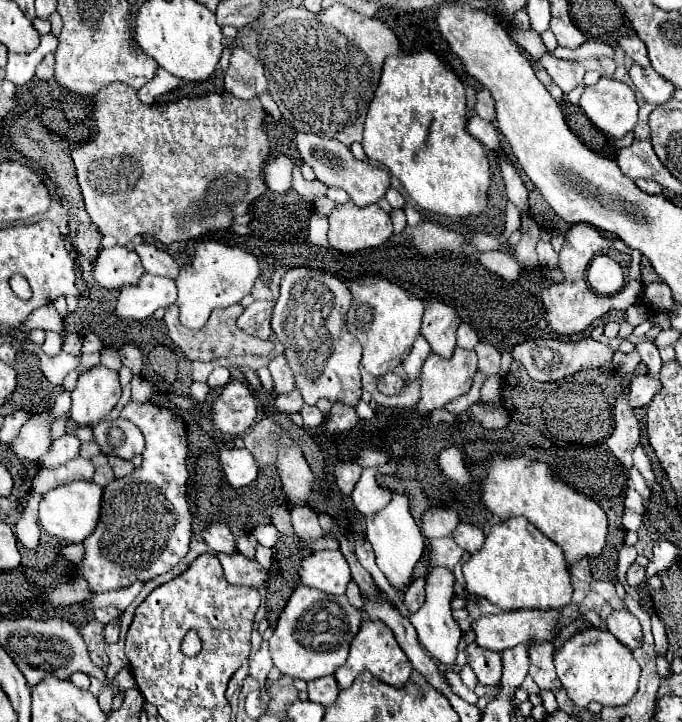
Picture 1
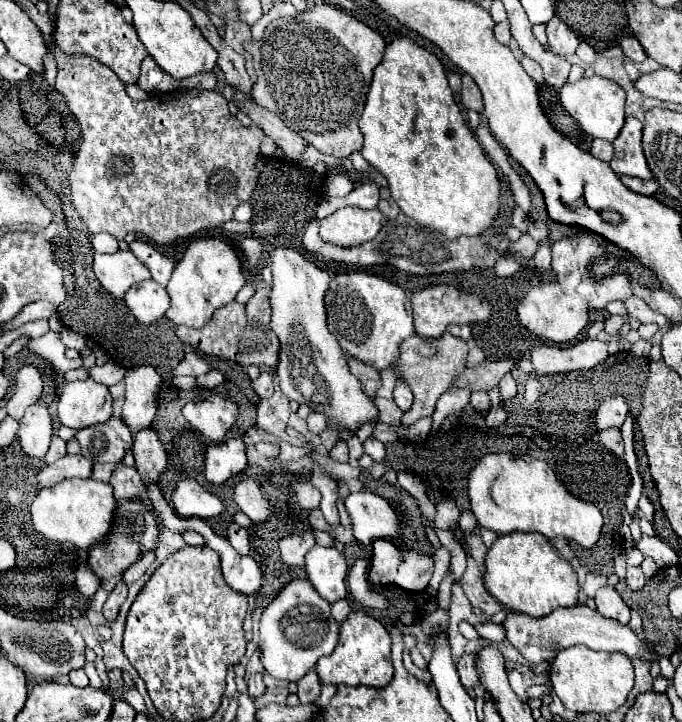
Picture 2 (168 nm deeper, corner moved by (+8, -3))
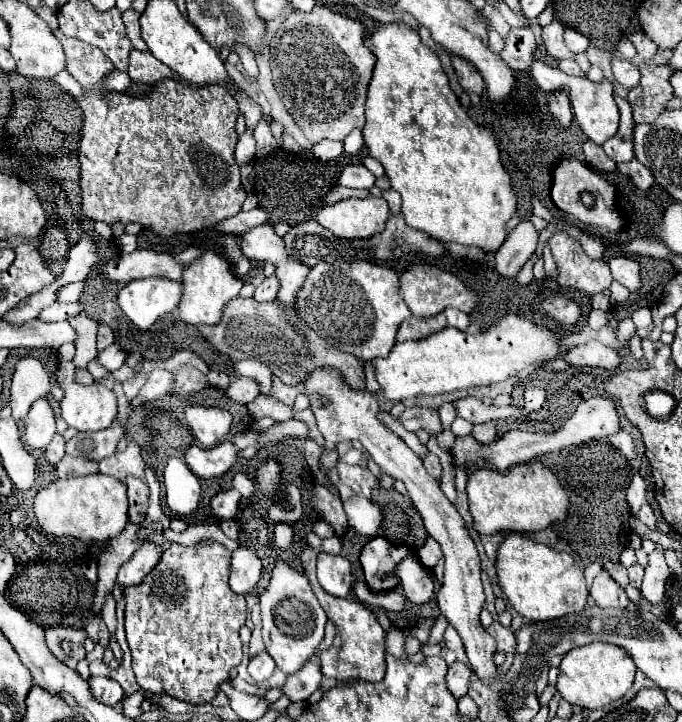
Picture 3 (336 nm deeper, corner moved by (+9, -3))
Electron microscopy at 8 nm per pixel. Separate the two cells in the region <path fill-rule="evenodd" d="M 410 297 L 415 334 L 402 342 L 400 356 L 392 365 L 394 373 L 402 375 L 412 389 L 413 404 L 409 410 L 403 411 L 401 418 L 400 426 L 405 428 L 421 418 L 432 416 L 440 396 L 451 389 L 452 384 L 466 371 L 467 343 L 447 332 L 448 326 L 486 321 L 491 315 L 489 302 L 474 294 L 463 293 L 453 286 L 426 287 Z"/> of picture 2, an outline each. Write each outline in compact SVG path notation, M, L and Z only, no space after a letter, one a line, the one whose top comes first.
M453 286L426 287L426 289L422 289L421 292L414 293L410 297L415 334L424 337L425 340L437 340L437 338L442 337L448 326L486 321L491 315L489 302L474 294L463 293Z
M446 331L437 340L425 340L424 337L409 336L400 345L400 356L392 365L396 375L402 375L412 389L413 404L407 411L403 411L401 425L405 428L412 426L421 418L432 416L440 396L451 389L452 384L466 371L466 356L468 346L465 340L455 337Z

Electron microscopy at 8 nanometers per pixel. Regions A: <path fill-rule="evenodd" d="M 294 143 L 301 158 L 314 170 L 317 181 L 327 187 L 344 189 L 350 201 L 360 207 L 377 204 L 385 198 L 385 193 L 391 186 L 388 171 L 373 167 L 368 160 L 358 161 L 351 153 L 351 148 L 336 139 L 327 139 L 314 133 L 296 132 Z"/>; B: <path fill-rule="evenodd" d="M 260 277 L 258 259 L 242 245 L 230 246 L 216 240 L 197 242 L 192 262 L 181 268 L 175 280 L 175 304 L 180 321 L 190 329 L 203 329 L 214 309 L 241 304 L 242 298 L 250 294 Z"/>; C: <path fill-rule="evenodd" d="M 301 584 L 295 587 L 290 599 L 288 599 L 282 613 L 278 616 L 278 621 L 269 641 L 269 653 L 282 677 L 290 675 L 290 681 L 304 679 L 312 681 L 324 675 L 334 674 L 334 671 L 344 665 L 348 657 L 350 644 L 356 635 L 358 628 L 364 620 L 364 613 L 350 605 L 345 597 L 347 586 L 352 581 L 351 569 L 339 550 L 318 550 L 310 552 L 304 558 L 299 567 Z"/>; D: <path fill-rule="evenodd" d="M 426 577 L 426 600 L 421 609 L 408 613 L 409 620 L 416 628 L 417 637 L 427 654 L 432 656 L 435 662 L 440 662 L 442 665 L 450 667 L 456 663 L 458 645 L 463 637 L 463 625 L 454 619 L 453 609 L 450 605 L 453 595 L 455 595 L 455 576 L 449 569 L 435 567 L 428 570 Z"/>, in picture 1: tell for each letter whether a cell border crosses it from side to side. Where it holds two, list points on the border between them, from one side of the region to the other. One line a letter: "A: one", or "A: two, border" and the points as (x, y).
A: one
B: one
C: two, border (301, 584), (311, 585), (333, 595), (344, 595)
D: one

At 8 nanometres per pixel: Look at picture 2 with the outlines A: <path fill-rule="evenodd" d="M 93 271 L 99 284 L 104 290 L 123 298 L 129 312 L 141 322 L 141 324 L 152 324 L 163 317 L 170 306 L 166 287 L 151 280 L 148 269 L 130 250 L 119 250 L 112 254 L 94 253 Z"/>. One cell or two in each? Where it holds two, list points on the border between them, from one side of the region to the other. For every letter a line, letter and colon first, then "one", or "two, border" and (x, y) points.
A: two, border (150, 279), (133, 284), (124, 293), (123, 297)

